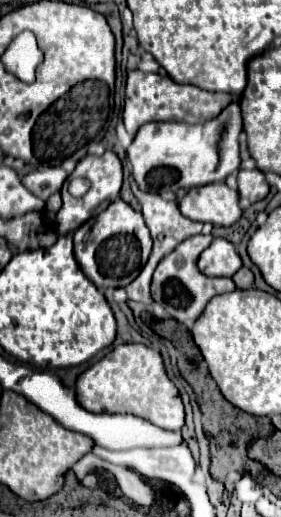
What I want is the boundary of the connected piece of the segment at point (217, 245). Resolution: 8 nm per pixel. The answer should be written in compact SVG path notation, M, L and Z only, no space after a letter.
M216 238L198 260L198 268L206 276L234 276L234 272L242 266L240 256L236 254L234 246L224 240Z

